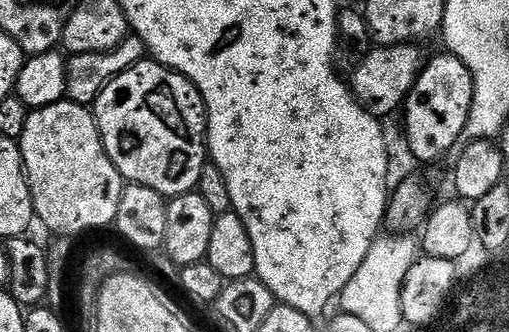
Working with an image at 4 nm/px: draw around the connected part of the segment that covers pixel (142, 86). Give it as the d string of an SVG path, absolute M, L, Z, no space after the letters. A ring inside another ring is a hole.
M143 60L132 68L120 72L120 76L113 78L104 88L104 92L100 92L100 96L94 101L92 113L108 156L127 183L152 188L163 196L188 194L197 187L197 173L174 174L182 162L181 150L186 146L184 139L174 138L174 130L182 130L190 122L190 114L186 111L186 106L196 102L195 95L191 93L191 90L191 83L187 82L183 74L161 66L159 62ZM177 94L186 94L182 98L183 103L177 98Z

